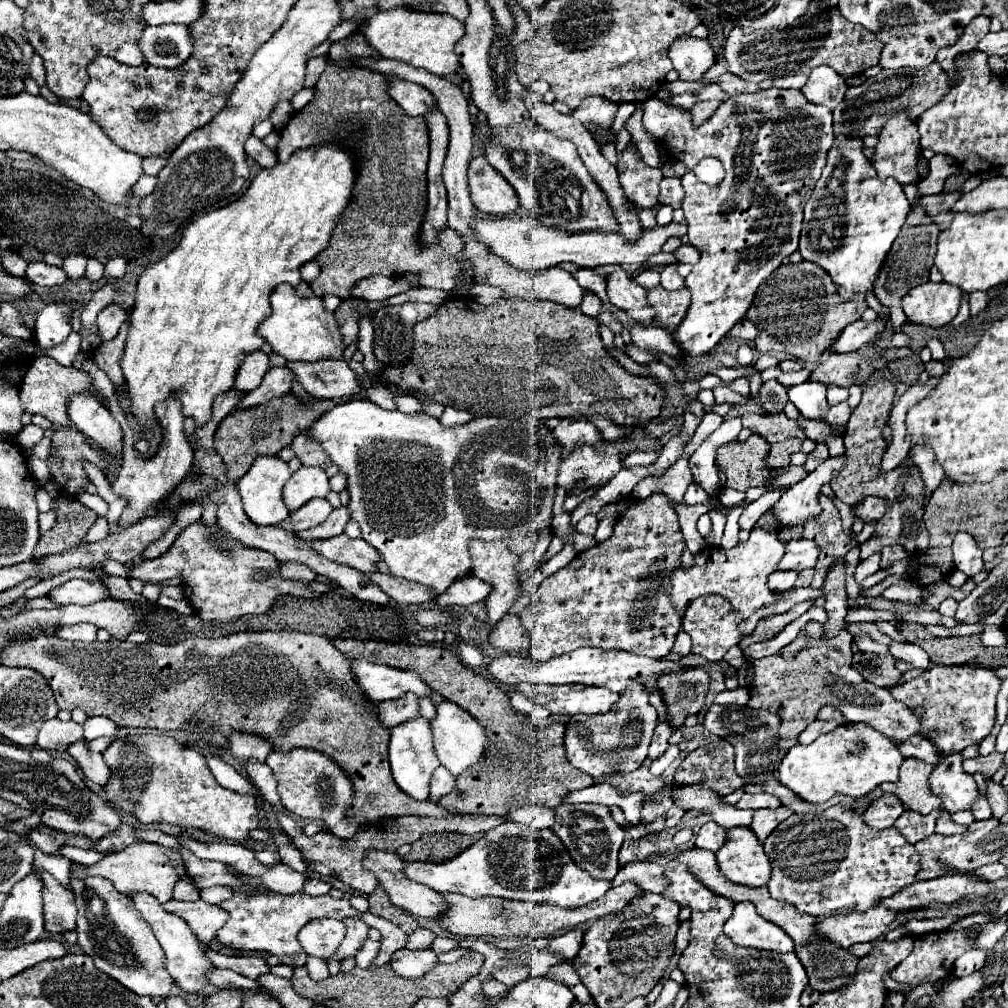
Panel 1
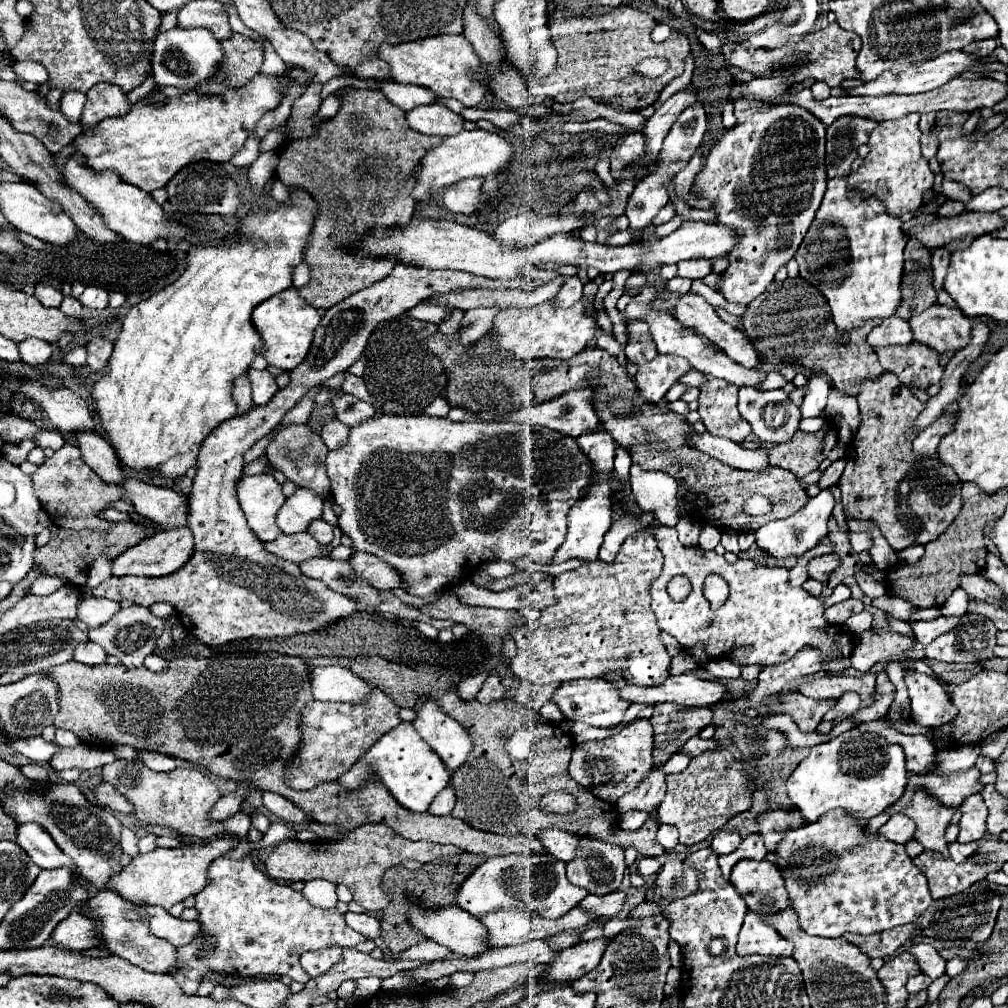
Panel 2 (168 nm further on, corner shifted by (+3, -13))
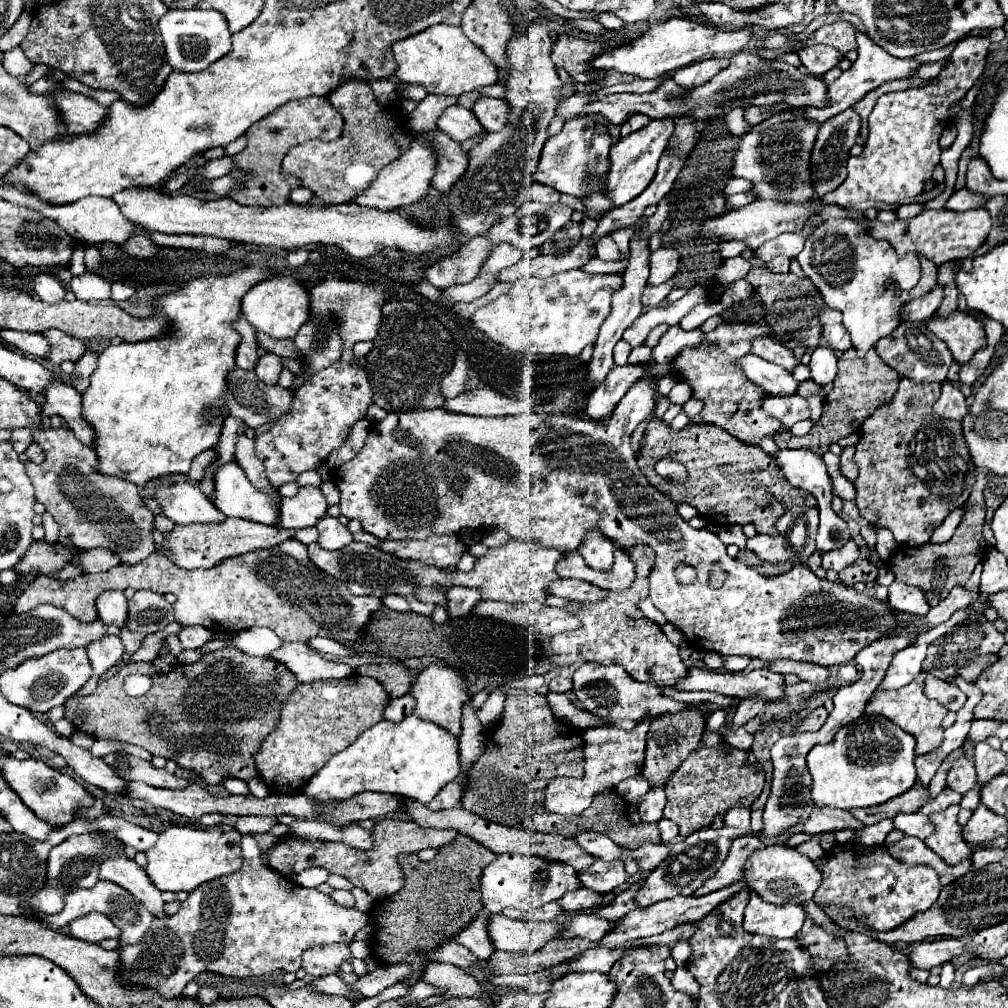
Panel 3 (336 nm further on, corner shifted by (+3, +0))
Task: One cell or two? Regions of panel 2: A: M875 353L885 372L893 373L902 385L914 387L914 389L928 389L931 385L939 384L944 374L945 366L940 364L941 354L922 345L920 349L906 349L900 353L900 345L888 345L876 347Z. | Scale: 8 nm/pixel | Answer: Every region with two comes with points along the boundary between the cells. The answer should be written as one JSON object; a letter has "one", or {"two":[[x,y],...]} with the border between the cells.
{"A":"one"}

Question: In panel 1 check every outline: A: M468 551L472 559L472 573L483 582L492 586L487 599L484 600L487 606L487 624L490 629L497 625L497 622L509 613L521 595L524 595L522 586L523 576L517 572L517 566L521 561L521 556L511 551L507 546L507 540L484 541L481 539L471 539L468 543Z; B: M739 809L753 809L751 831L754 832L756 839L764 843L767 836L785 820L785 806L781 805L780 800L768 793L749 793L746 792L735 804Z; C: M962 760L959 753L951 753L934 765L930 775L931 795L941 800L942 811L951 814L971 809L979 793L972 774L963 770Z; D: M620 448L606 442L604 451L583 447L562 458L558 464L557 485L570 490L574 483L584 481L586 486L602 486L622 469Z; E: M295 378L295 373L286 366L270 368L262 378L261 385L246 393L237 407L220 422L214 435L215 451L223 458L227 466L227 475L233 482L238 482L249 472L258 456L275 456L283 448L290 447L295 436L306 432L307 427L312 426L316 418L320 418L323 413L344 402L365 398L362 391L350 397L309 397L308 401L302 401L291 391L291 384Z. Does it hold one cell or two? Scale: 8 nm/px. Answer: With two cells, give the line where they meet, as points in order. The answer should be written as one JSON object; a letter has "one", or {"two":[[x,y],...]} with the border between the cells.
{"A":"one","B":{"two":[[780,805],[775,808],[759,807],[753,810]]},"C":"one","D":"one","E":{"two":[[290,391],[282,395],[276,395],[264,403],[252,407],[237,407]]}}

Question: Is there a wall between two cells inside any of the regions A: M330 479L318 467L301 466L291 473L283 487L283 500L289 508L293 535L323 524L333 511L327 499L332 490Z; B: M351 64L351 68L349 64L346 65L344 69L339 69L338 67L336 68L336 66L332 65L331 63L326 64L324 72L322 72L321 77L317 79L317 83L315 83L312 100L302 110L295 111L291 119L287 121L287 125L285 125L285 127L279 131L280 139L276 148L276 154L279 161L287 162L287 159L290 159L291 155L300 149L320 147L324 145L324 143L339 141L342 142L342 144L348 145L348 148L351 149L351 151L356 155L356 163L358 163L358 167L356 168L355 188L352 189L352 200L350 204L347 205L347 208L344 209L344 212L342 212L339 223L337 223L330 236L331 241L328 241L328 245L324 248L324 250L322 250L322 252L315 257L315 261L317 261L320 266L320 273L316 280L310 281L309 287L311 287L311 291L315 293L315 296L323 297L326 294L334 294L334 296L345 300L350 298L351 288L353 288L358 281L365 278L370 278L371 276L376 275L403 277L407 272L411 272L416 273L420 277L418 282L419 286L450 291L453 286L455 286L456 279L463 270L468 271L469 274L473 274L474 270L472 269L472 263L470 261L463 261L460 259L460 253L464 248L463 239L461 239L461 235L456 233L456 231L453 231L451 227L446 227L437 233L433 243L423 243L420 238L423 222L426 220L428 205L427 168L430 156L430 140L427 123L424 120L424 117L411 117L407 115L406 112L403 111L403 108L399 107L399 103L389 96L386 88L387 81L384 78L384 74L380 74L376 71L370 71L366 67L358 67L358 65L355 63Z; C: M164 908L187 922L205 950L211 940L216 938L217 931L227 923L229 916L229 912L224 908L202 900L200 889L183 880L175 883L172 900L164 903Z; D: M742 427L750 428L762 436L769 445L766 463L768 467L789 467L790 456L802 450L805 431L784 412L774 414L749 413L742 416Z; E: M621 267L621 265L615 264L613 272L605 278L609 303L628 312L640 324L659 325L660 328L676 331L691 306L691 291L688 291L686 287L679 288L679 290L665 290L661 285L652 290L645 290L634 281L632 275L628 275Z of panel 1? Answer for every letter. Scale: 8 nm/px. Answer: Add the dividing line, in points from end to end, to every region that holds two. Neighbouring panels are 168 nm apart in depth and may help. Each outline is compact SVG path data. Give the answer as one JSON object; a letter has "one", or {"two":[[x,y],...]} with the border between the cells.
{"A":{"two":[[326,497],[311,498],[290,513]]},"B":"one","C":{"two":[[199,898],[193,901],[172,899]]},"D":{"two":[[801,441],[790,437],[780,442],[770,443]]},"E":{"two":[[647,290],[645,295],[646,302],[654,312],[653,320],[656,324]]}}

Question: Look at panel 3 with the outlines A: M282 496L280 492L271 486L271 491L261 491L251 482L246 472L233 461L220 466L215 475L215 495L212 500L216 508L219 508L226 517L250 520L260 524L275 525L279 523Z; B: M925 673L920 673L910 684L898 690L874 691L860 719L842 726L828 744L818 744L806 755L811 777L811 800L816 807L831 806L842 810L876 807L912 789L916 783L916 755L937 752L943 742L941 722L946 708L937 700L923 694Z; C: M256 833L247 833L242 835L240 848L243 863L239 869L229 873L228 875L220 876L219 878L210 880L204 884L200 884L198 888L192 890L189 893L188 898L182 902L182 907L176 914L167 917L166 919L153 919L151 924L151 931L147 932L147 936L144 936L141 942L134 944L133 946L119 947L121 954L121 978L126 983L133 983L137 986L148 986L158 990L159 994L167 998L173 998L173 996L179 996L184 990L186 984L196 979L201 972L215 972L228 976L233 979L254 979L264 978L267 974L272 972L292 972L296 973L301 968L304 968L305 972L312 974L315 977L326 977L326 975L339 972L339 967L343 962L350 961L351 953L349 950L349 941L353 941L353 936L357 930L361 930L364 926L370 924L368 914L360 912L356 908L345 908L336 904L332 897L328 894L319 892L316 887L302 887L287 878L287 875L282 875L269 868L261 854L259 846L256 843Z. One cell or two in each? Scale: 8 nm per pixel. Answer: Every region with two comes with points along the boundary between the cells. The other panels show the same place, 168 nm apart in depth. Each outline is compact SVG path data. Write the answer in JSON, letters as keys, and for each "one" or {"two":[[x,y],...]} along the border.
{"A":"one","B":{"two":[[864,713],[882,715],[907,731],[916,741],[916,754]]},"C":{"two":[[347,942],[328,942],[309,947],[301,955],[301,967]]}}

